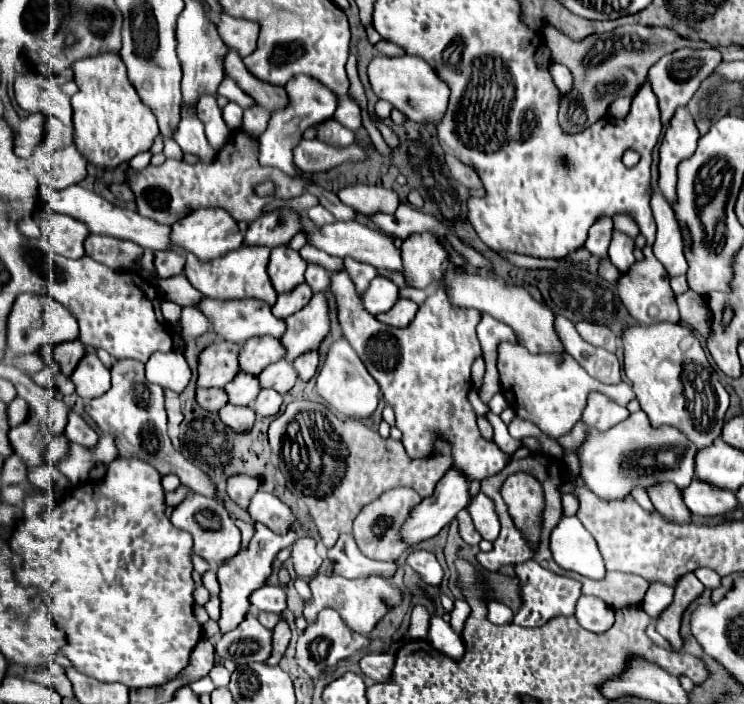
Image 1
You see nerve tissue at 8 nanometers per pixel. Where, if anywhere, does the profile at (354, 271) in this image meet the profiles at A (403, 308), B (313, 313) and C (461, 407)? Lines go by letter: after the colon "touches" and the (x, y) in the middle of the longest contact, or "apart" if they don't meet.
A: apart
B: apart
C: touches (352, 281)

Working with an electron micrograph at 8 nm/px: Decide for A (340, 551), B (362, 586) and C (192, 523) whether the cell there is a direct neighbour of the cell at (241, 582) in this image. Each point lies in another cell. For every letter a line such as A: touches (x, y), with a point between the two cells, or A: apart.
A: apart
B: apart
C: touches (229, 558)

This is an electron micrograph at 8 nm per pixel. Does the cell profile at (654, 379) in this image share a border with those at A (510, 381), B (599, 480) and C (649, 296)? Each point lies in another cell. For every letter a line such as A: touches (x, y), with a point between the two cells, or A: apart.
A: touches (632, 388)
B: touches (672, 427)
C: touches (658, 321)

